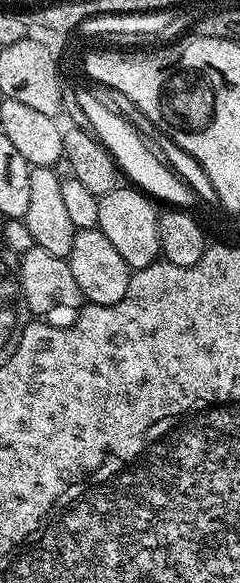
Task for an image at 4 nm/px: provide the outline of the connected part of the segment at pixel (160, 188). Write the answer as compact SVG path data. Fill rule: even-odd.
M82 87L77 93L77 105L85 116L84 124L88 126L94 137L107 147L107 151L117 160L118 170L130 177L132 184L140 189L142 193L158 202L170 201L173 207L189 207L194 204L195 198L192 191L188 189L185 182L165 164L164 160L147 144L144 137L127 119L115 115L115 111L107 111L103 103L95 100L88 88ZM158 197L158 198L157 198ZM161 200L161 201L160 201Z

